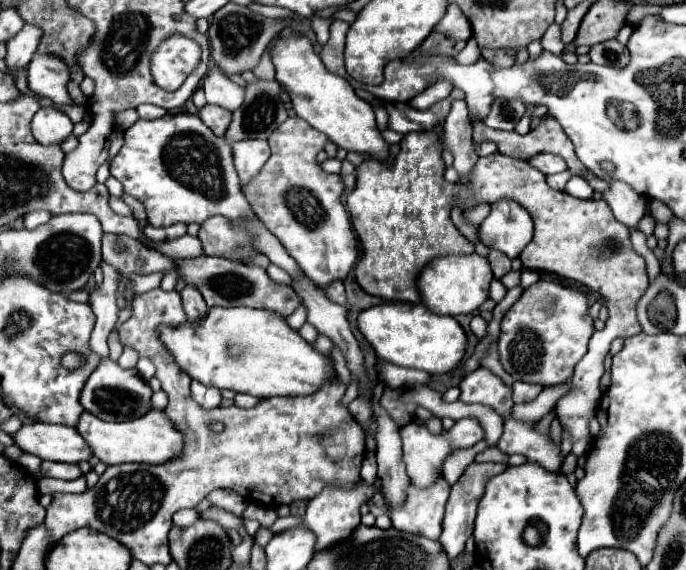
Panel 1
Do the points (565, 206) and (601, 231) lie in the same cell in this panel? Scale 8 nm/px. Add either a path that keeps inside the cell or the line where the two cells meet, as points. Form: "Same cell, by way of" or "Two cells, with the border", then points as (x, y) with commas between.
Same cell, by way of (579, 218)

